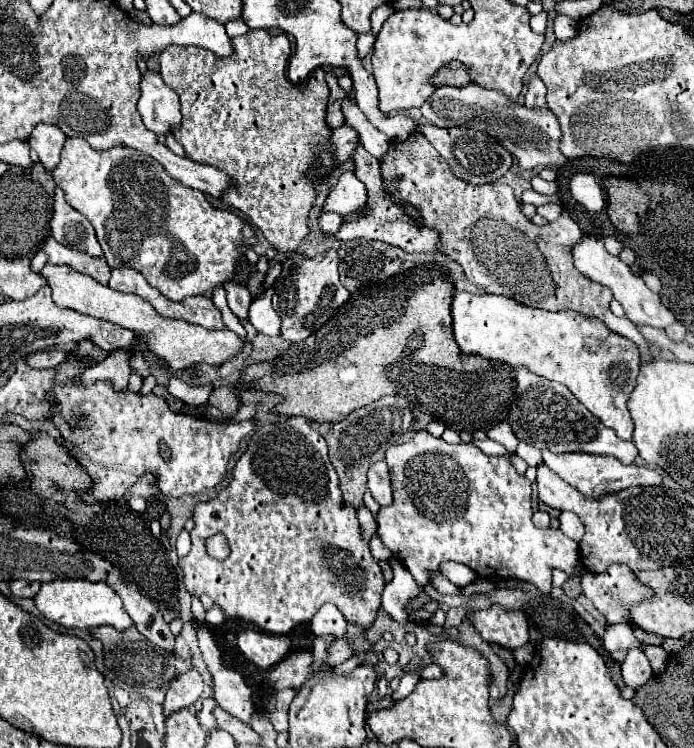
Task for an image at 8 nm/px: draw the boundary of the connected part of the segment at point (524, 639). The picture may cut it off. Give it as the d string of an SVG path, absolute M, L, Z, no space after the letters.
M493 605L483 611L469 611L467 619L485 641L497 643L509 651L529 643L527 617L521 611L509 611L501 605Z

